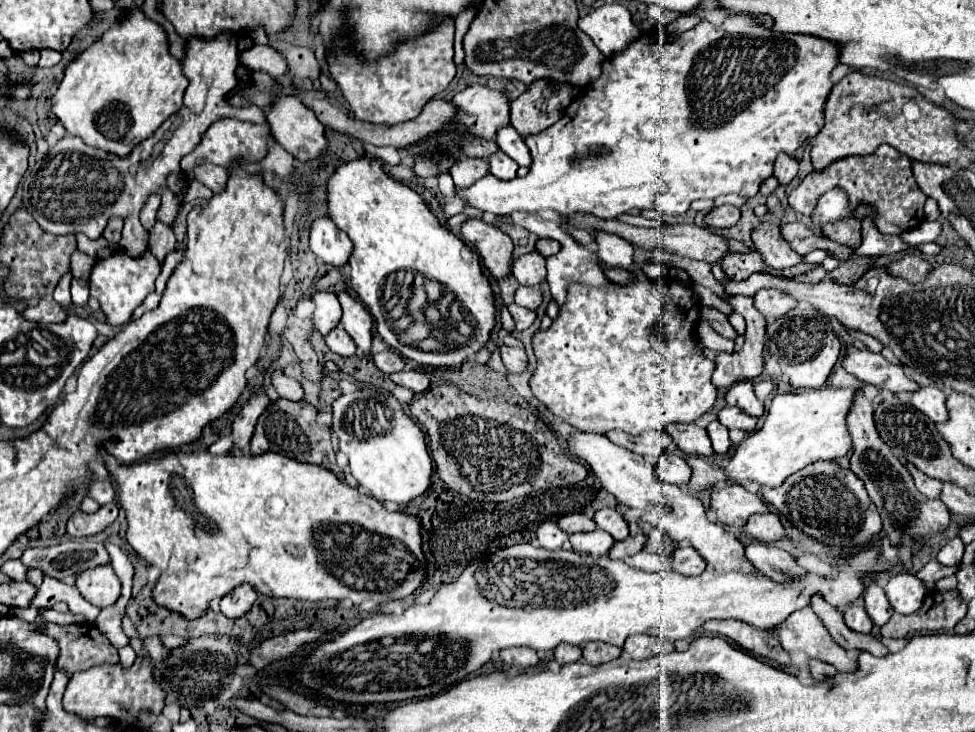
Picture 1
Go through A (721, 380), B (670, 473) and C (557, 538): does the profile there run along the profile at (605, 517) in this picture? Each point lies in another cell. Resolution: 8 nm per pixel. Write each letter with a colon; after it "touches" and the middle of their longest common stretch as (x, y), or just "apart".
A: apart
B: apart
C: apart

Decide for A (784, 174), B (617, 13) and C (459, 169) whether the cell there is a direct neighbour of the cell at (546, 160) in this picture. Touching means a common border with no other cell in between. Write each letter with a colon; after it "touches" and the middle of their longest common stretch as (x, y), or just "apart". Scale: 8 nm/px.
A: touches (777, 156)
B: touches (626, 47)
C: touches (473, 182)

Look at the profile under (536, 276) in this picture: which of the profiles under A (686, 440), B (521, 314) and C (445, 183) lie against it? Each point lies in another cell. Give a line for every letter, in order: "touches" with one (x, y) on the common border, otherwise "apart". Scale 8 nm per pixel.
A: apart
B: apart
C: apart

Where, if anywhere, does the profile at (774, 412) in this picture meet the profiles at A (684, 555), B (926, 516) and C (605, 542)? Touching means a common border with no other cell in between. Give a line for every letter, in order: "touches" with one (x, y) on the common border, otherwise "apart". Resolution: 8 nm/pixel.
A: apart
B: touches (848, 416)
C: apart

